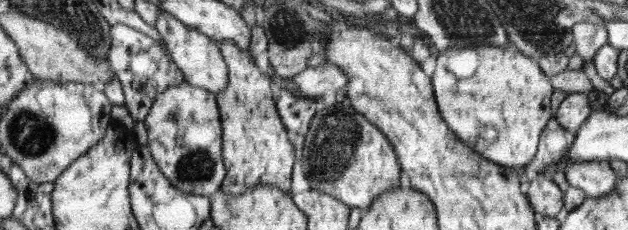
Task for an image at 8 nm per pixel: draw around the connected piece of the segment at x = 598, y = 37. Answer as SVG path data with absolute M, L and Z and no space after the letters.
M580 22L573 27L573 40L576 53L582 57L583 63L593 62L596 49L607 44L607 32L604 25L594 22Z

